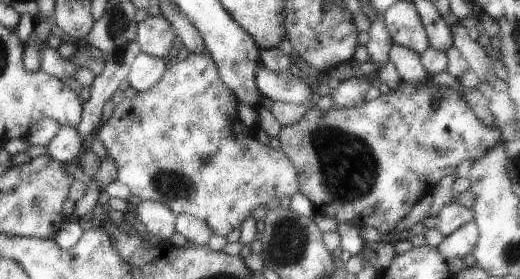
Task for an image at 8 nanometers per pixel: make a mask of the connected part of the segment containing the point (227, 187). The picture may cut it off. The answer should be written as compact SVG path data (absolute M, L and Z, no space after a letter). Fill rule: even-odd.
M207 51L204 53L183 52L181 59L176 62L168 63L168 71L164 73L163 79L154 88L144 92L137 92L132 99L125 98L124 101L118 103L112 111L112 117L107 123L101 124L98 131L94 133L94 137L100 139L108 152L108 156L114 159L117 168L117 179L121 183L128 186L131 195L139 197L141 200L151 200L165 204L174 214L185 214L196 217L204 221L214 234L227 237L234 227L240 227L240 223L252 215L254 209L258 209L264 203L272 203L272 199L281 200L285 196L294 196L300 191L299 174L294 163L287 157L283 151L264 147L262 143L258 143L250 128L244 127L236 115L238 111L238 99L234 91L230 90L223 79L219 77L219 67L212 60Z

